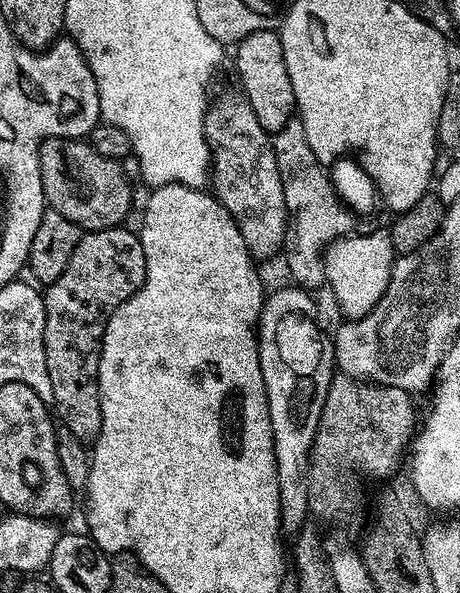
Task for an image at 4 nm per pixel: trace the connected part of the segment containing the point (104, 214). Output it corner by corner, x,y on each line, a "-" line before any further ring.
53,135
40,142
40,174
47,208
58,211
58,215
66,215
66,219
70,219
70,223
77,225
81,231
114,229
123,222
120,220
132,205
132,189
128,186
127,175
120,168
121,162
98,155
98,151
94,151
84,139

